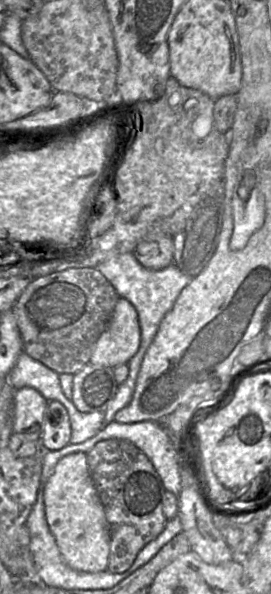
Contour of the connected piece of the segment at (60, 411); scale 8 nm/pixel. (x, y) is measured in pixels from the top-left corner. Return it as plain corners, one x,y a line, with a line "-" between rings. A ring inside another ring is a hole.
59,401
48,402
44,415
41,447
44,450
59,450
70,443
71,425
68,412

